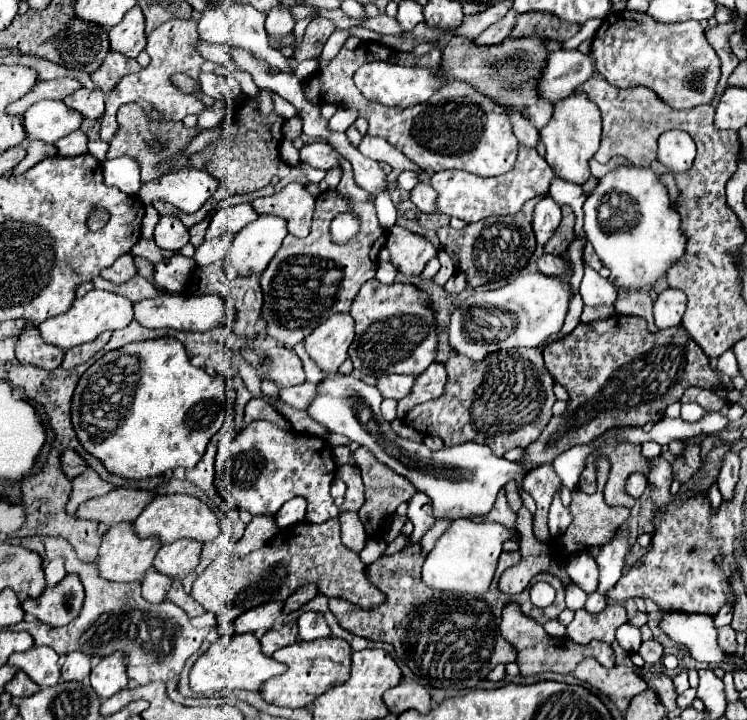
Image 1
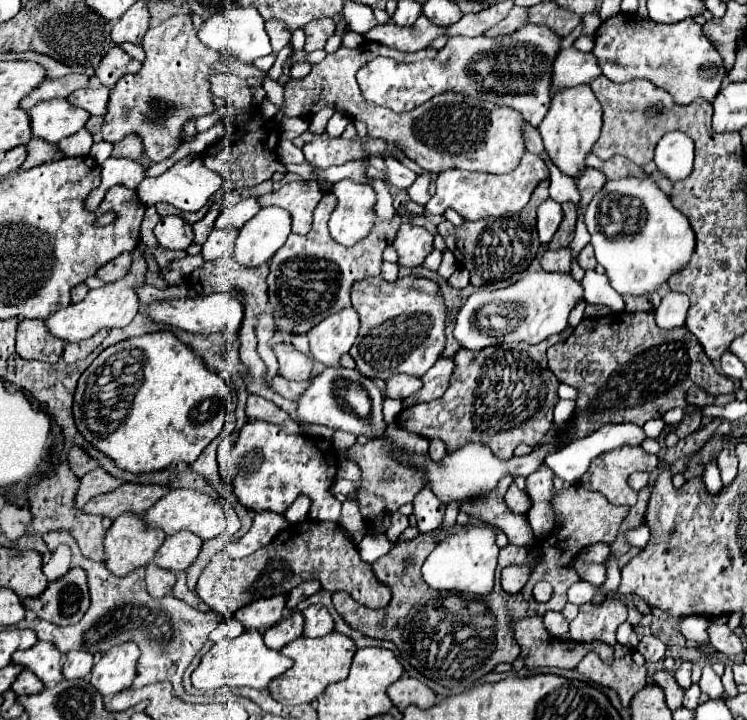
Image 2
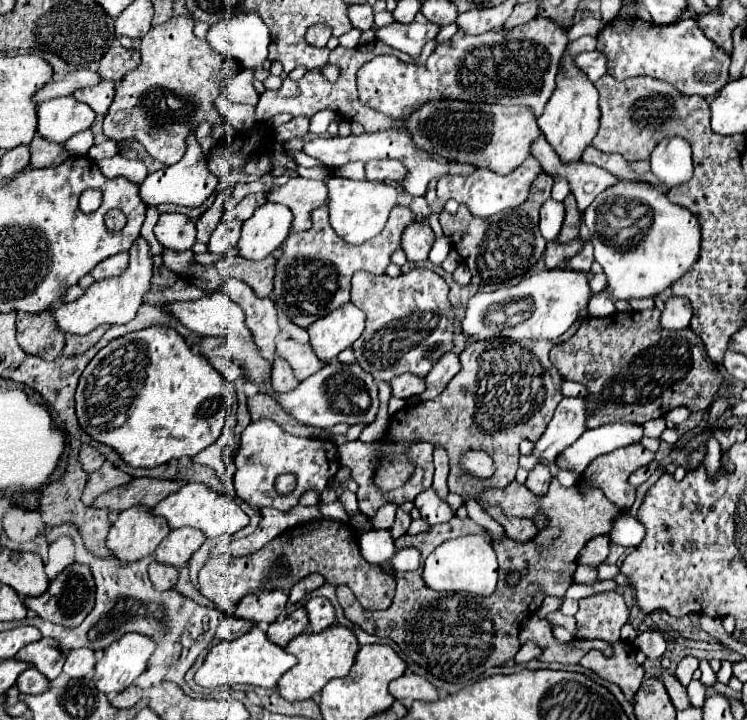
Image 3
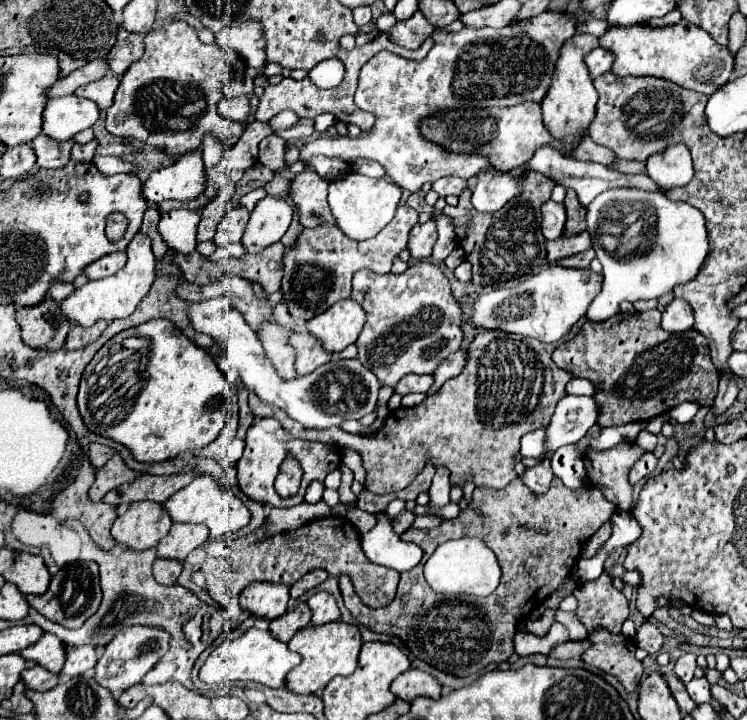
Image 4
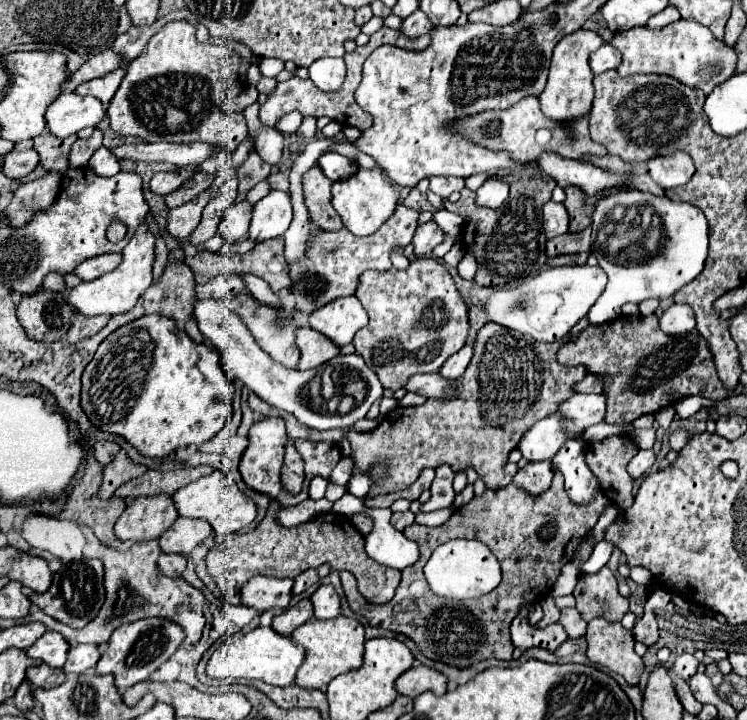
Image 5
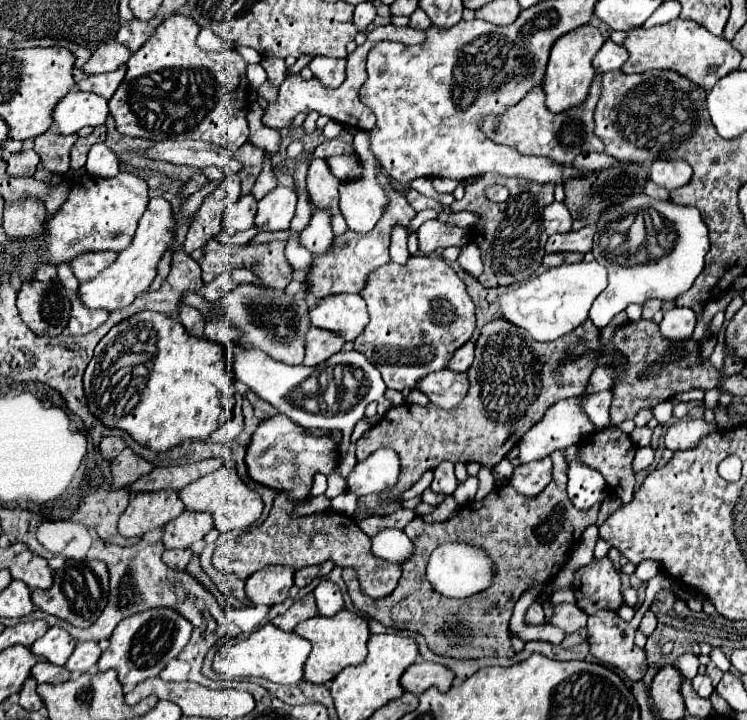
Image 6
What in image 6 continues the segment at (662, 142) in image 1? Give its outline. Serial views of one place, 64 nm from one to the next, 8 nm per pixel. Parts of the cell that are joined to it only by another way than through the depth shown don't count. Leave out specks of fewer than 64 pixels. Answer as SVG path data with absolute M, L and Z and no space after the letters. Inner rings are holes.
M656 160L650 166L650 176L658 186L662 186L666 190L676 190L676 188L682 188L690 182L692 170L686 162Z

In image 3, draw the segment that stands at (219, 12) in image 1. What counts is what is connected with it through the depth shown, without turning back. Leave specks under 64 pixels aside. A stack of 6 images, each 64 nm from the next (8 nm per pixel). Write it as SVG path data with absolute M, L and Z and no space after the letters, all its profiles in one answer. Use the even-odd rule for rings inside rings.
M240 14L222 20L208 32L208 44L228 58L236 58L244 68L260 68L268 56L268 28L258 14Z

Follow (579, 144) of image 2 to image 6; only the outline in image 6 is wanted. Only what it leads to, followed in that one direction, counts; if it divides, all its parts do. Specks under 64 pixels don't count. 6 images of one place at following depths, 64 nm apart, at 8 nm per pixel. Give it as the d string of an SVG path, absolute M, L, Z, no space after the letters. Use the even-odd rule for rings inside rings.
M584 24L578 30L566 32L564 36L560 36L554 42L554 46L550 50L550 62L546 68L546 78L544 78L546 106L552 112L568 110L570 106L576 106L578 102L582 102L582 98L586 98L592 76L594 76L592 60L594 60L594 56L602 44L604 44L604 36L600 34L598 28L594 28L590 24Z

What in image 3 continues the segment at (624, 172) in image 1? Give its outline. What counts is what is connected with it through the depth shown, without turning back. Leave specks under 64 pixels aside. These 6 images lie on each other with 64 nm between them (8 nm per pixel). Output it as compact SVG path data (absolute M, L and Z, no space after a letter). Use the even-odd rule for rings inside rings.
M618 182L616 186L610 186L602 194L598 194L596 200L584 210L584 224L590 230L590 242L594 244L596 262L600 262L608 280L606 290L592 296L588 304L588 316L594 318L604 318L614 314L616 300L654 298L662 294L676 280L688 274L700 258L702 230L696 214L692 214L684 206L672 204L666 198L666 194L658 194L658 188L648 184ZM646 212L652 212L652 220L648 232L638 244L626 248L624 242L620 242L618 246L614 244L614 240L606 242L606 234L620 234L620 230L626 228L624 224L620 224L622 220L638 222L638 218L646 216Z

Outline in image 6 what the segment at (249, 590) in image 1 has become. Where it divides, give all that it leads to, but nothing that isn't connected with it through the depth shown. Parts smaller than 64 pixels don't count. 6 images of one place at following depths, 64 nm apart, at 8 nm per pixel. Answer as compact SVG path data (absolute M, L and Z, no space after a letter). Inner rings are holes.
M278 494L274 500L274 506L270 510L270 516L252 530L234 536L220 544L212 556L212 564L226 572L236 574L238 578L246 580L256 570L268 566L268 564L288 564L294 566L294 570L300 570L304 566L322 564L326 560L332 560L336 566L352 566L358 572L360 590L368 594L370 598L384 598L392 594L392 590L398 584L400 578L400 566L394 562L386 562L372 554L372 542L370 536L362 532L356 518L348 514L340 514L334 510L316 512L310 516L292 516L290 514L290 496Z

